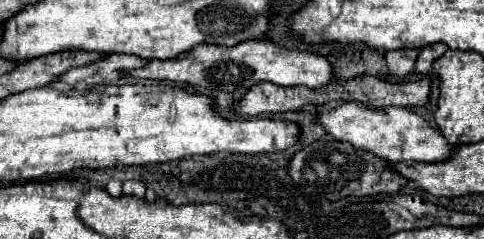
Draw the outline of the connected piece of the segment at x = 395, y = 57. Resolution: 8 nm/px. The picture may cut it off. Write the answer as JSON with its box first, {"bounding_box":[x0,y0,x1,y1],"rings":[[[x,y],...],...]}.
{"bounding_box":[384,49,418,77],"rings":[[[396,49],[396,51],[388,51],[384,59],[392,75],[404,77],[414,71],[416,55],[418,55],[418,49]]]}

